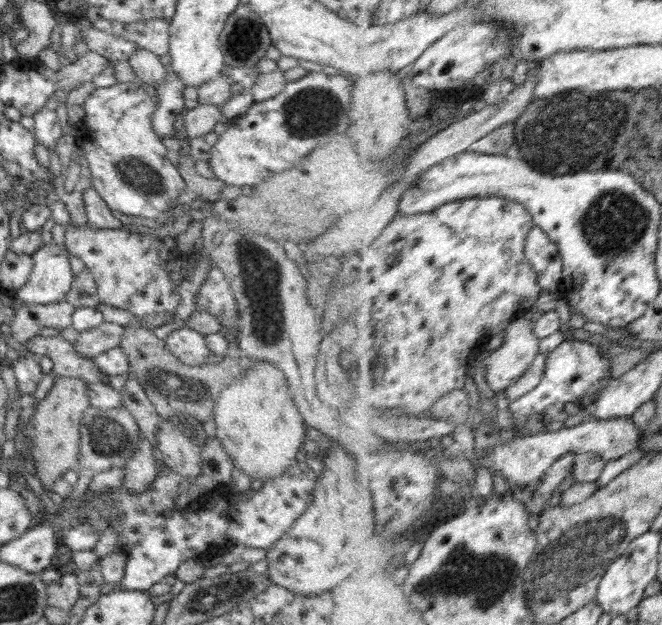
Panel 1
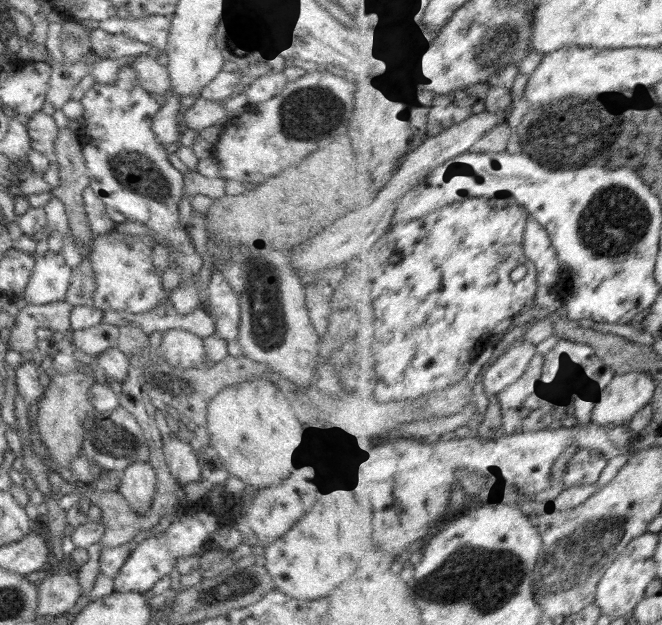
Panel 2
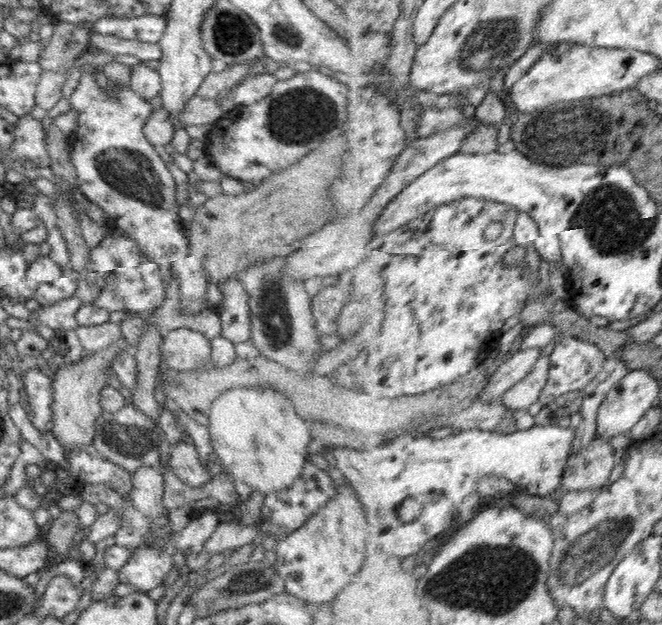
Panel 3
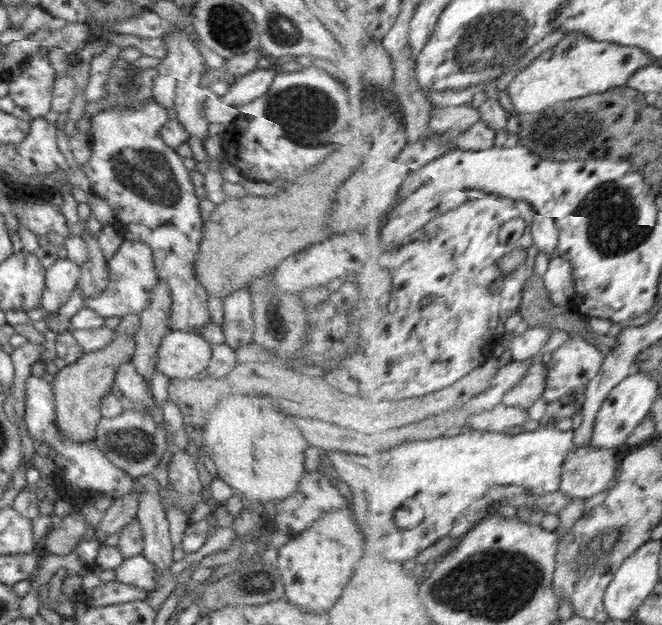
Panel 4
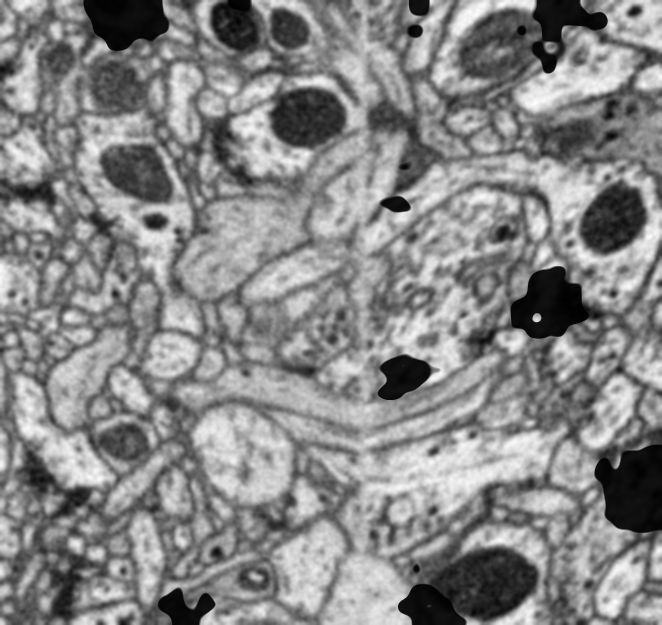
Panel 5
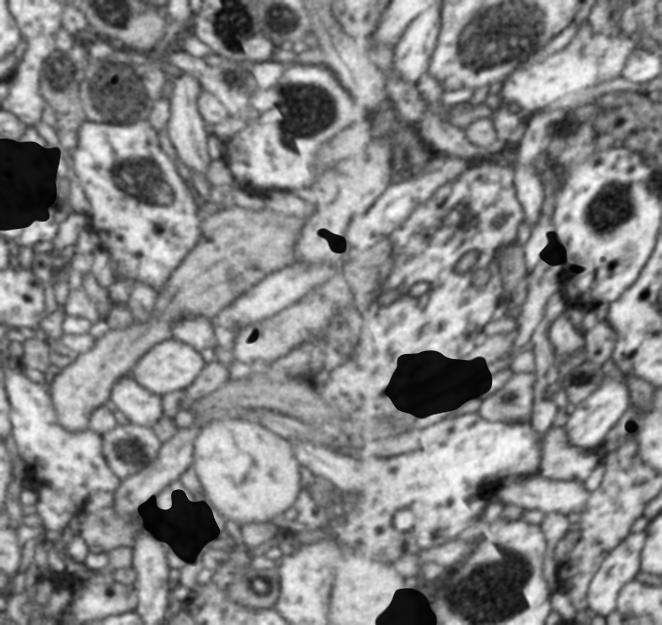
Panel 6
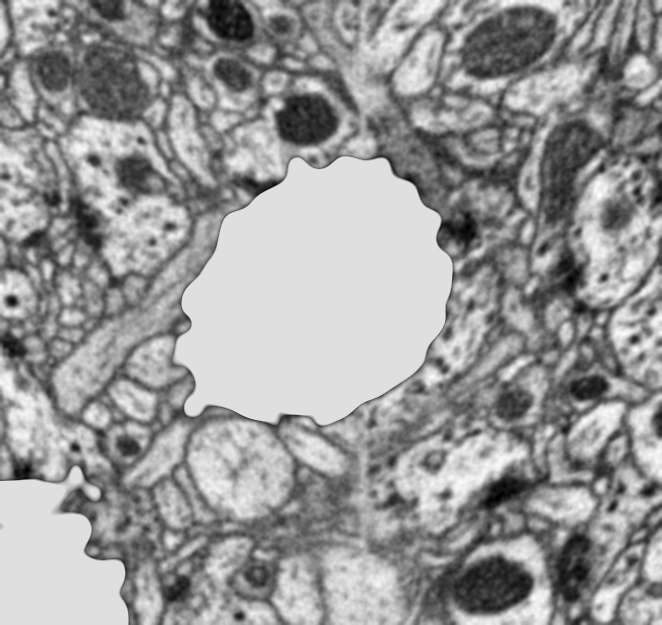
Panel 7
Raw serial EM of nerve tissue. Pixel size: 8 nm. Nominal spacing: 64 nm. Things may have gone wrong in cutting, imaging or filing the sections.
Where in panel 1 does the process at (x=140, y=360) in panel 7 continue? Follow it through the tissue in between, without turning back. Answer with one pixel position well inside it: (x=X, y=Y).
(x=185, y=344)

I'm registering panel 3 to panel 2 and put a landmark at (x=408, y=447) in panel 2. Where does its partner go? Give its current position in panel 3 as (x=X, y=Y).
(x=417, y=446)

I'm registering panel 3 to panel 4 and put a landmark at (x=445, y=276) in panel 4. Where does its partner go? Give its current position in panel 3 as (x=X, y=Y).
(x=445, y=273)

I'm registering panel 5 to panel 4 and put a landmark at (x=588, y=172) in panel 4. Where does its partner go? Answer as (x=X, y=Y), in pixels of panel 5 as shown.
(x=597, y=174)

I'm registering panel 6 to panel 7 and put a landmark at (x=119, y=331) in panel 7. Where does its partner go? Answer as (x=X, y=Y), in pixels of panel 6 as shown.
(x=123, y=339)

